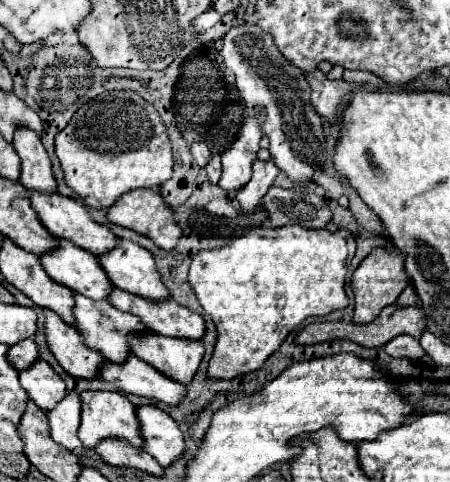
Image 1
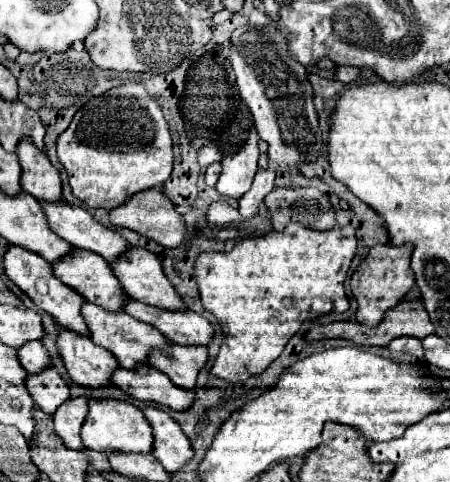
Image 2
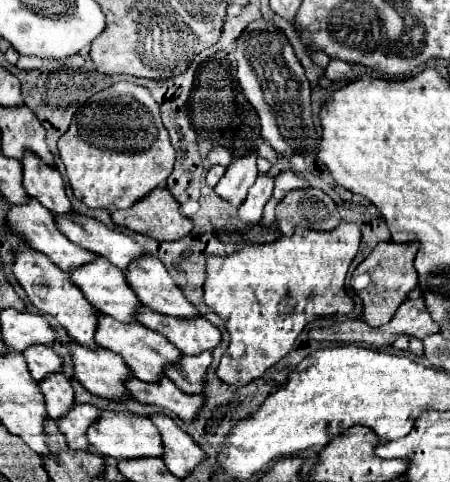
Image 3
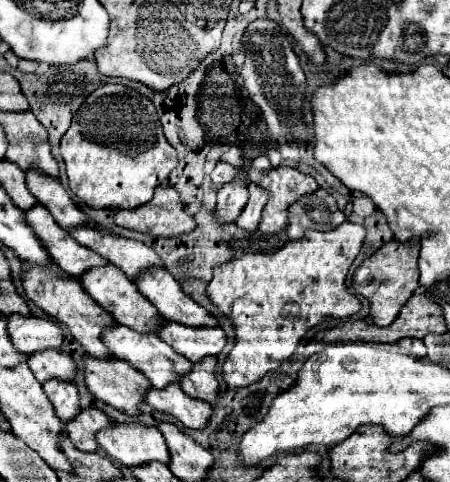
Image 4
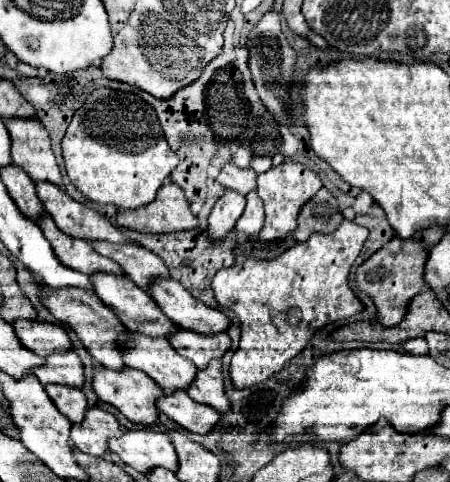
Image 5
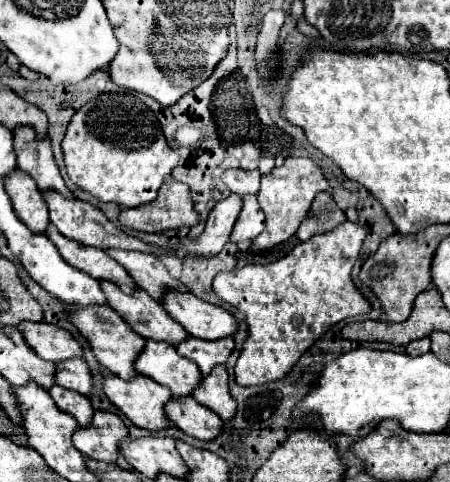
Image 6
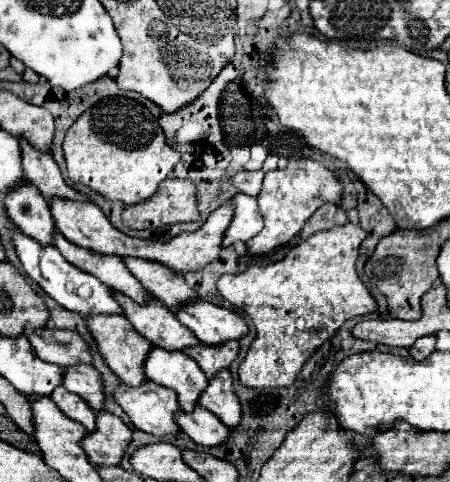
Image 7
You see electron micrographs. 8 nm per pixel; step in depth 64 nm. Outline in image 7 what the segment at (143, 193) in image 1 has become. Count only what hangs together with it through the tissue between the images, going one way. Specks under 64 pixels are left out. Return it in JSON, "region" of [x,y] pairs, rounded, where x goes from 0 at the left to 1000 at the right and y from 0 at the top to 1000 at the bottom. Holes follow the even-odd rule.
{"region":[[[396,369],[364,373],[338,415],[280,427],[271,440],[271,461],[298,477],[342,477],[356,469],[440,456],[444,440],[436,432],[436,390],[422,373]]]}

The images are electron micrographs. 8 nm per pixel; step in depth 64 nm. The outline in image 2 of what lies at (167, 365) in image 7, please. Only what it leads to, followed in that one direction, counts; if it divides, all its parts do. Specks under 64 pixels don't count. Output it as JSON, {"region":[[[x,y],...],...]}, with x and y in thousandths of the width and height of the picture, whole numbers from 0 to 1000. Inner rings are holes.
{"region":[[[187,622],[182,656],[187,656],[187,668],[196,672],[200,705],[213,710],[213,718],[227,718],[240,730],[249,730],[271,763],[298,763],[302,755],[324,755],[329,751],[329,734],[338,726],[369,718],[364,714],[369,701],[347,680],[293,660],[280,647],[240,647],[236,639],[222,639],[222,635]]]}

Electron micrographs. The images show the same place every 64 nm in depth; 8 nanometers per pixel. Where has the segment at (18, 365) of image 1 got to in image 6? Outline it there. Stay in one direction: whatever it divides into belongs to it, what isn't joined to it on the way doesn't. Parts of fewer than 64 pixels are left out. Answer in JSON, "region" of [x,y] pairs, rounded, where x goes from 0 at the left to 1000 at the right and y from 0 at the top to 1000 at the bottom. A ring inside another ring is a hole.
{"region":[[[187,743],[138,747],[133,755],[124,755],[124,797],[200,822],[204,817],[204,784],[200,784],[200,768],[196,768],[196,755],[187,751]]]}

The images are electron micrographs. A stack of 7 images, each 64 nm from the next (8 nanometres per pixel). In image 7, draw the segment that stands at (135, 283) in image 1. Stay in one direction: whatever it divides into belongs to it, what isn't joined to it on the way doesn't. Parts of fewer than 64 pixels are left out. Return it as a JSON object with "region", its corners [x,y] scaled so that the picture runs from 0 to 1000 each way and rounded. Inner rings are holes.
{"region":[[[427,622],[427,631],[409,631],[409,639],[387,651],[400,672],[436,693],[444,710],[467,718],[484,718],[507,705],[533,705],[551,689],[538,656],[453,622]]]}

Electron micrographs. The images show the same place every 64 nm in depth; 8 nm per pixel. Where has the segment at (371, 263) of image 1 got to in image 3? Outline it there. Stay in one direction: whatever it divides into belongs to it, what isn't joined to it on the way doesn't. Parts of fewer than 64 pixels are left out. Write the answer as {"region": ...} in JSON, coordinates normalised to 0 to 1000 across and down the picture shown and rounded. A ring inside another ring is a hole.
{"region":[[[847,502],[818,533],[787,560],[789,571],[811,564],[822,568],[822,585],[813,598],[796,602],[796,618],[804,622],[804,660],[818,676],[853,676],[867,668],[880,639],[907,618],[911,602],[929,593],[929,573],[916,552],[916,539],[929,523],[929,502],[882,506],[878,502]]]}

